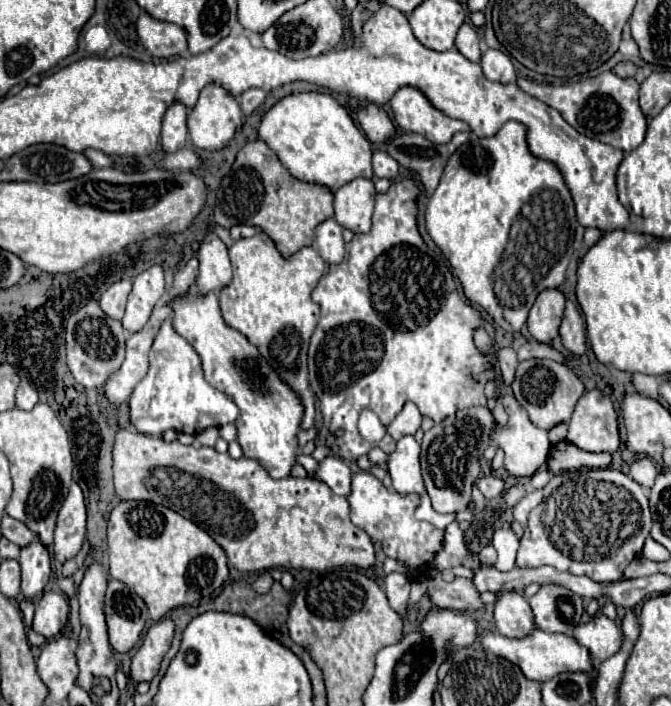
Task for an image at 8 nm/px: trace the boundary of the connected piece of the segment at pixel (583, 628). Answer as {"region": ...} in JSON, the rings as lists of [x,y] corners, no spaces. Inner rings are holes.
{"region":[[[596,612],[590,622],[576,626],[574,638],[590,650],[596,662],[604,662],[612,654],[616,654],[616,650],[620,650],[624,634],[614,620],[610,620],[602,612]]]}

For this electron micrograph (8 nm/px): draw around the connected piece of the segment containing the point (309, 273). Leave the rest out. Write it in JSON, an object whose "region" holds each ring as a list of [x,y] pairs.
{"region":[[[266,232],[236,240],[228,252],[234,274],[232,282],[218,290],[222,316],[228,326],[240,330],[254,346],[258,346],[260,354],[272,366],[282,370],[280,376],[302,398],[302,428],[310,428],[314,424],[314,394],[308,390],[306,350],[320,318],[320,310],[312,302],[310,292],[324,274],[326,264],[312,246],[304,246],[290,258],[284,258]]]}

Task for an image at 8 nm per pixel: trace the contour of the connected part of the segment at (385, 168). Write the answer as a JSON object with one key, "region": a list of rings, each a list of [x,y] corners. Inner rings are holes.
{"region":[[[374,150],[372,168],[374,168],[376,178],[394,180],[398,176],[398,162],[392,156],[388,156],[386,152],[382,152],[382,150]]]}

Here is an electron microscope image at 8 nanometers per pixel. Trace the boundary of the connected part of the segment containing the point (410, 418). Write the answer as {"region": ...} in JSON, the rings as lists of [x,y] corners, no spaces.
{"region":[[[406,402],[404,404],[404,410],[392,420],[392,424],[388,426],[388,434],[394,438],[394,440],[400,440],[402,436],[408,436],[408,434],[414,434],[418,428],[420,428],[420,422],[422,422],[422,416],[418,412],[418,408],[412,404],[412,402]]]}

